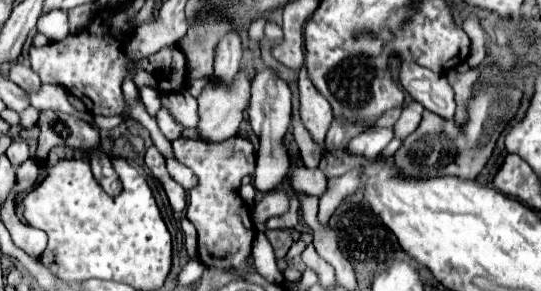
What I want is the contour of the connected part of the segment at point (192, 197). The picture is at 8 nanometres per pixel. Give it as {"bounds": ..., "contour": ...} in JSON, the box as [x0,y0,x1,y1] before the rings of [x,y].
{"bounds":[173,136,255,272],"contour":[[[233,136],[219,144],[177,138],[173,140],[173,154],[197,176],[197,186],[189,190],[187,218],[197,228],[199,254],[205,254],[205,250],[213,258],[227,258],[229,254],[233,254],[235,260],[241,260],[241,272],[245,272],[249,268],[245,262],[251,254],[255,226],[251,222],[247,204],[239,196],[239,186],[241,178],[255,170],[253,144],[241,136]]]}

